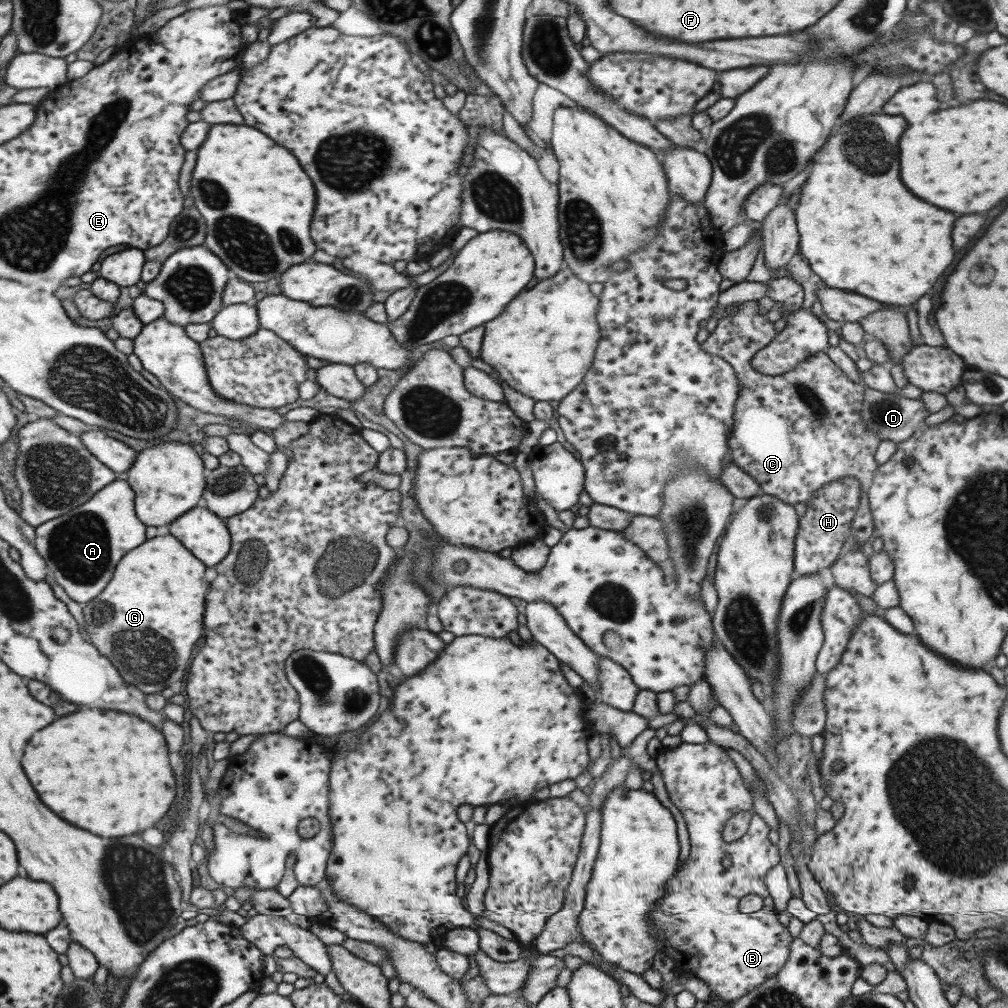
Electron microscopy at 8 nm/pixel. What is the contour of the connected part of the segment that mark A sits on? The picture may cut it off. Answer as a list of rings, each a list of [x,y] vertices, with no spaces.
[[[116,479],[98,490],[90,501],[74,508],[58,518],[52,518],[48,522],[35,527],[36,542],[35,547],[38,554],[46,561],[48,572],[54,576],[53,583],[57,583],[72,600],[78,603],[90,602],[94,600],[106,588],[116,564],[122,560],[122,556],[146,542],[146,525],[135,513],[135,493],[132,487],[125,480]]]

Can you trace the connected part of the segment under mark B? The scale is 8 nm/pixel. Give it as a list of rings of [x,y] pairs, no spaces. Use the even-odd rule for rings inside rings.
[[[681,742],[677,747],[661,750],[654,759],[656,760],[659,771],[661,772],[669,798],[674,803],[674,806],[682,812],[684,820],[686,821],[690,846],[692,848],[690,850],[690,857],[688,858],[688,861],[686,864],[679,863],[679,870],[677,871],[677,874],[667,883],[667,894],[664,895],[664,898],[660,898],[660,900],[658,900],[659,904],[657,905],[657,910],[651,913],[651,920],[653,920],[653,924],[655,924],[655,926],[652,927],[652,935],[656,937],[656,943],[658,943],[659,950],[662,951],[664,955],[668,955],[672,958],[672,960],[674,960],[674,963],[676,963],[681,974],[690,973],[690,975],[699,978],[710,987],[710,998],[714,999],[717,997],[718,999],[722,999],[726,1002],[738,1000],[738,998],[746,996],[748,992],[755,990],[759,985],[767,982],[770,978],[775,978],[775,975],[778,974],[778,970],[782,970],[782,966],[786,964],[786,958],[790,956],[790,944],[794,938],[790,935],[788,928],[779,922],[779,918],[776,918],[776,920],[758,920],[758,918],[768,918],[768,912],[775,910],[772,896],[770,896],[768,889],[766,889],[765,879],[775,866],[779,864],[779,848],[777,845],[770,842],[770,839],[768,839],[768,824],[766,824],[762,817],[757,815],[752,816],[747,832],[738,839],[738,841],[724,841],[724,838],[722,837],[722,830],[724,830],[726,822],[728,822],[728,819],[732,818],[734,814],[738,814],[738,812],[751,810],[753,805],[753,796],[750,794],[750,790],[746,787],[742,776],[740,776],[740,772],[738,771],[736,764],[732,761],[732,759],[730,759],[727,751],[722,747],[719,747],[712,742],[700,744]],[[725,856],[732,859],[732,865],[730,868],[724,868],[724,864],[722,864],[722,859]],[[748,894],[758,894],[758,896],[763,898],[764,907],[762,910],[752,912],[752,914],[742,914],[742,912],[740,912],[738,909],[739,902],[742,898],[744,898],[744,896],[748,896]]]

